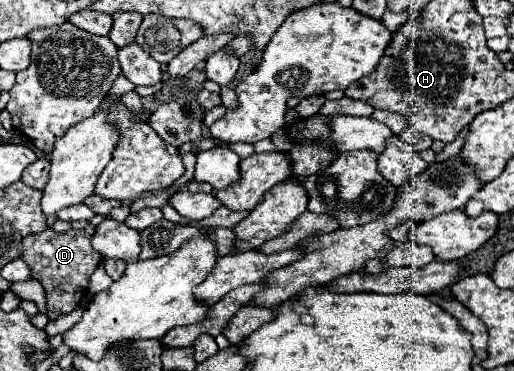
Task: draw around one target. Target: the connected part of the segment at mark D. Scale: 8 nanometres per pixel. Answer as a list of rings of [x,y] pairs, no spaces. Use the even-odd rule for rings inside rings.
[[[89,225],[85,229],[69,229],[67,233],[45,229],[43,233],[27,235],[23,239],[21,259],[31,269],[31,277],[37,279],[47,293],[49,319],[57,319],[59,315],[71,313],[85,299],[89,277],[103,261],[103,257],[91,247],[93,233],[95,233],[95,227]]]

